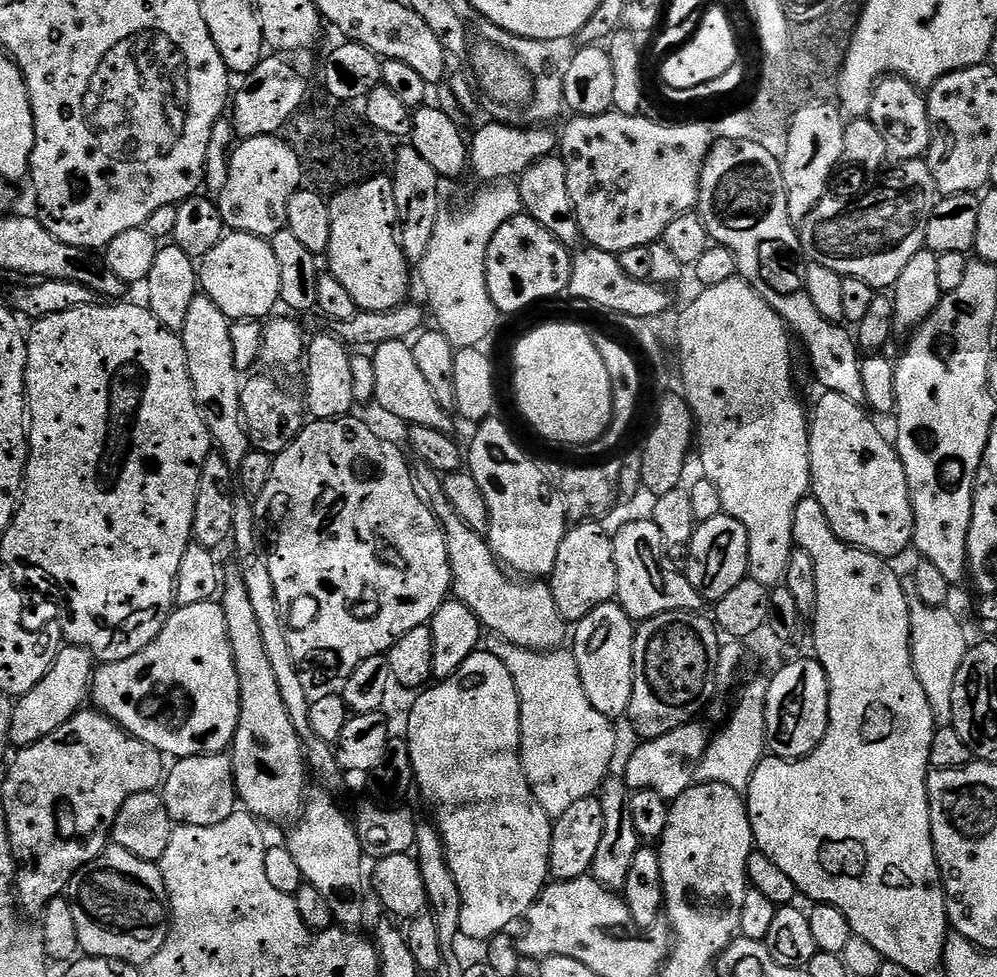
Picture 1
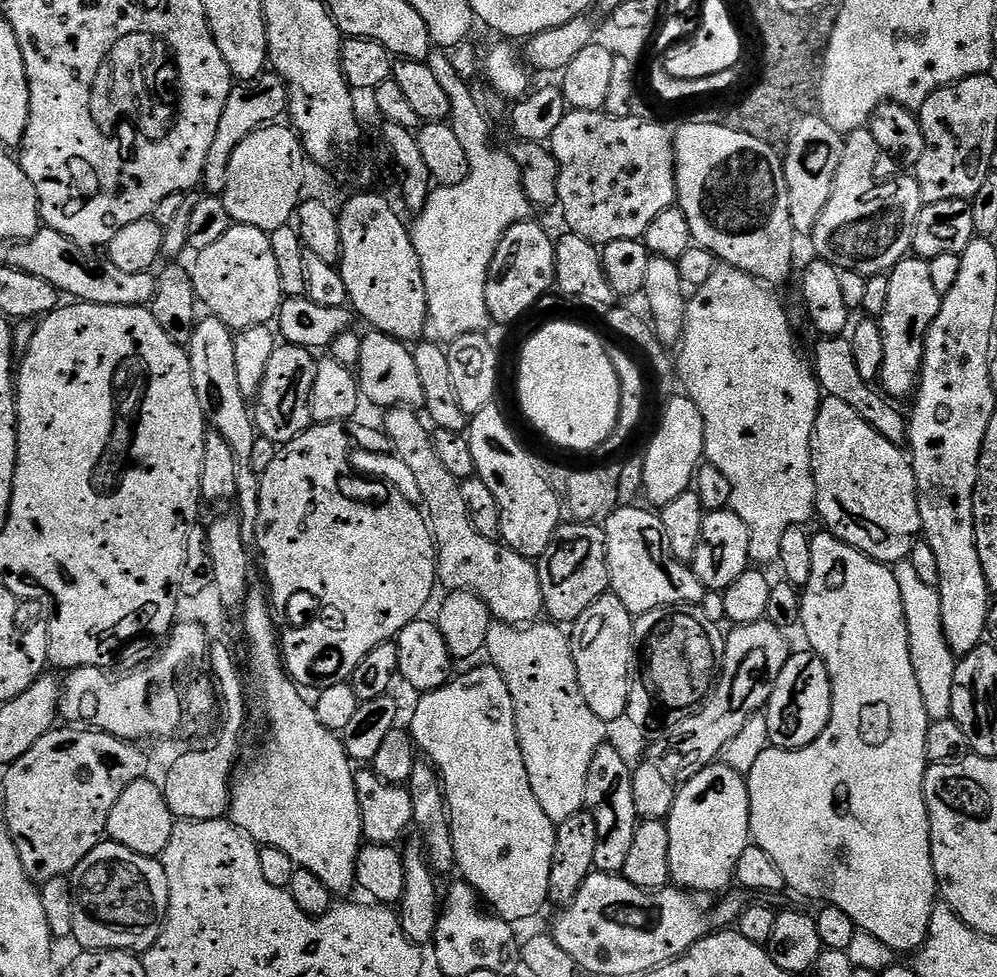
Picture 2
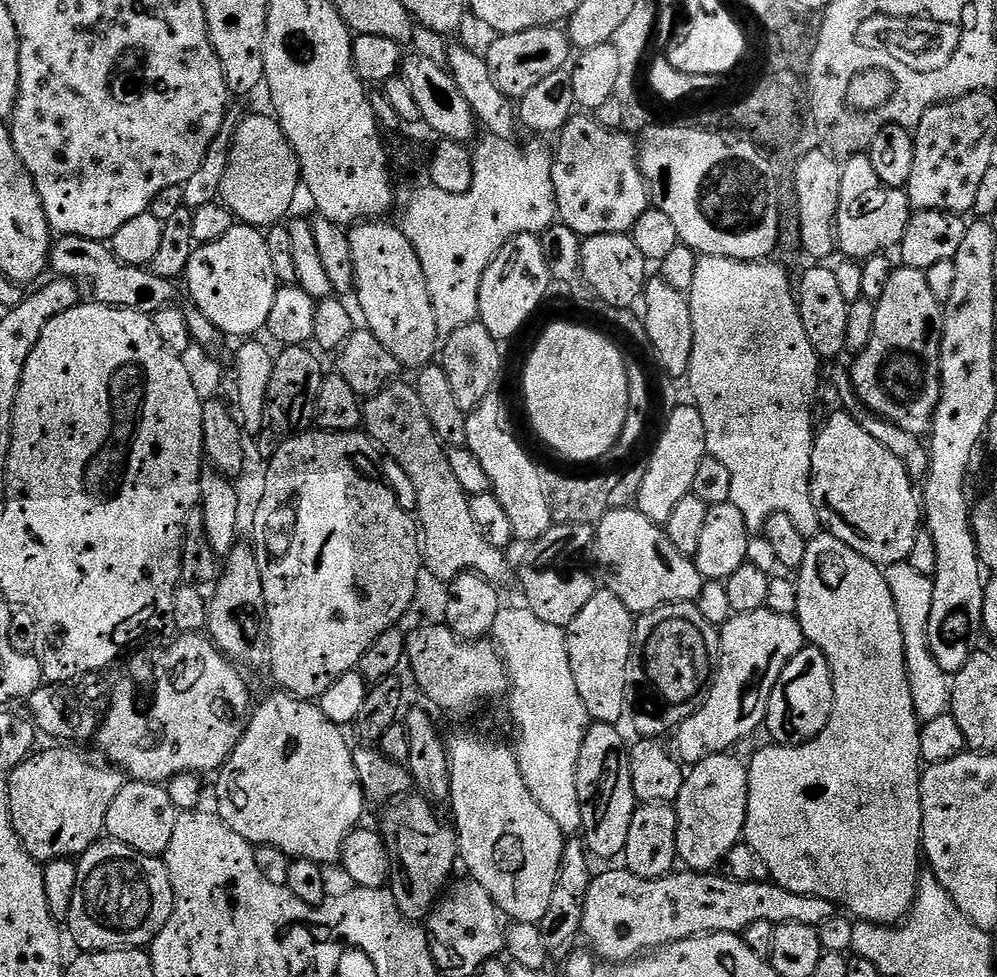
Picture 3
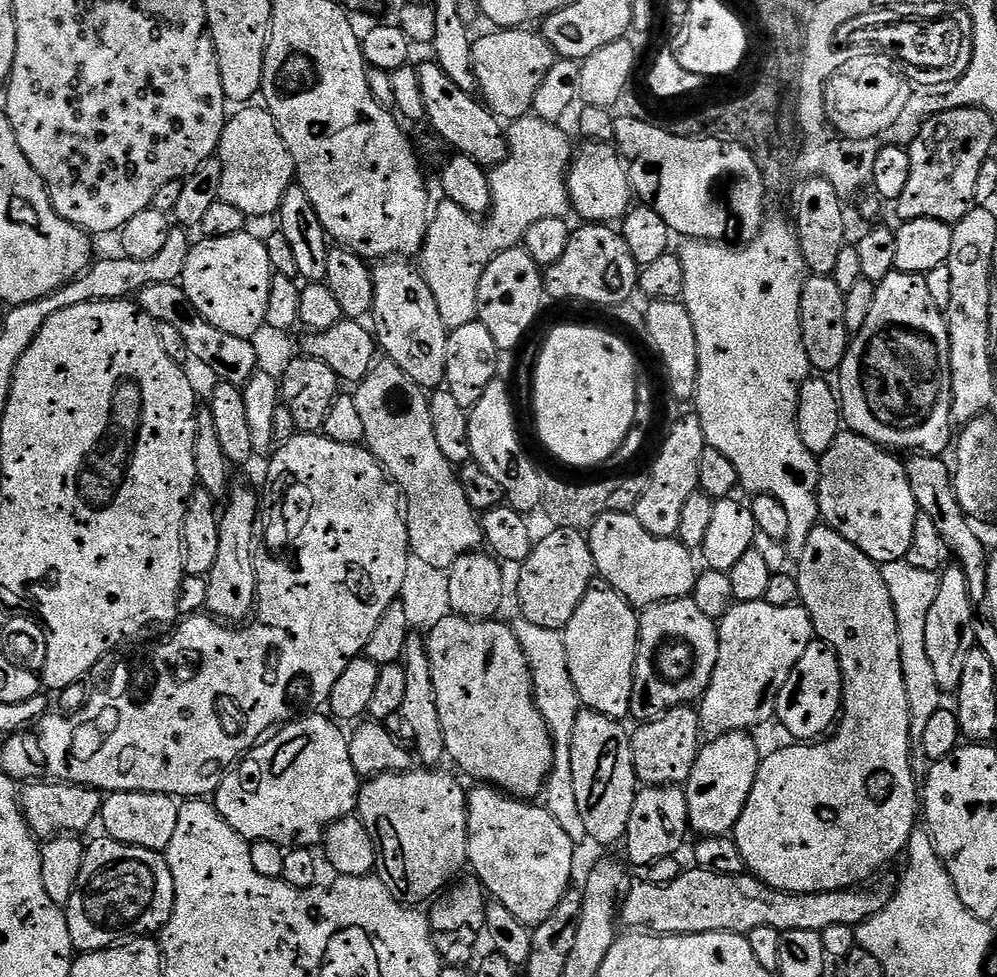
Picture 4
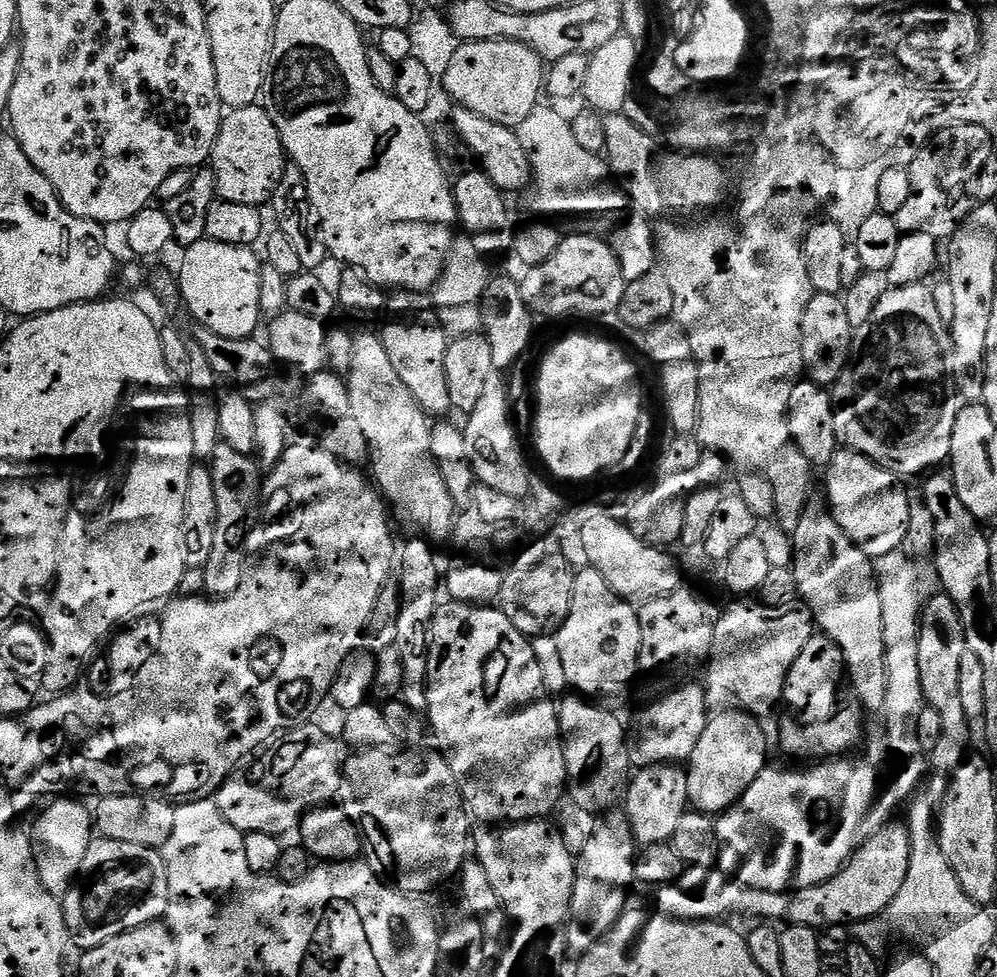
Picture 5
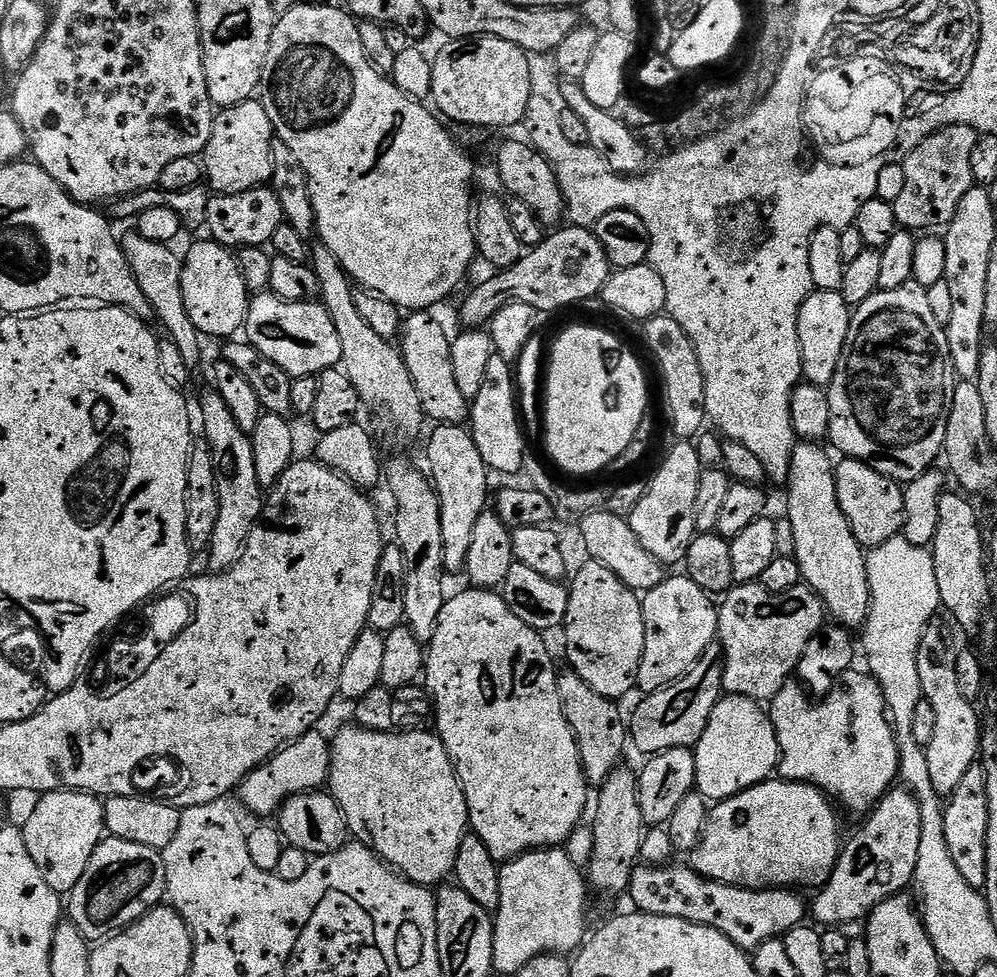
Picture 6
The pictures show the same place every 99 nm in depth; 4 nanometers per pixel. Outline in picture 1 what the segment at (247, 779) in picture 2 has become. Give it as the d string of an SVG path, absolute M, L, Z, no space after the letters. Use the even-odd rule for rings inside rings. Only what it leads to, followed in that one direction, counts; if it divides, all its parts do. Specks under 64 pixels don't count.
M327 791L318 792L317 796L307 797L302 819L292 826L297 828L289 830L286 846L290 854L294 854L294 862L298 862L298 870L302 870L306 883L326 894L330 910L334 910L336 924L341 928L360 930L368 912L366 868L364 872L366 857L360 848L353 817L349 813L347 816Z

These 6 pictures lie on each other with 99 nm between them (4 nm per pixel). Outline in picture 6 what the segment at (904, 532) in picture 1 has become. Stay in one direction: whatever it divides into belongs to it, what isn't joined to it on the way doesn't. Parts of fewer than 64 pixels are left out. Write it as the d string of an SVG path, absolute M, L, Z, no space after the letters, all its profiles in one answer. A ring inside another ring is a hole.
M841 459L836 464L836 493L838 506L850 522L854 538L865 549L877 548L882 542L901 535L904 527L904 488L886 474L878 474L870 466L857 460Z

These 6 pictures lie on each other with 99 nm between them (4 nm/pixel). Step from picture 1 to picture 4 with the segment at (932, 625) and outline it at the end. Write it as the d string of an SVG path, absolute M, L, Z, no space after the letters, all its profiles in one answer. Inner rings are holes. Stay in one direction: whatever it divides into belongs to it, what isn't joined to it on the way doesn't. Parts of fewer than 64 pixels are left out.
M907 558L879 565L879 569L882 582L886 582L886 590L890 590L890 602L894 602L894 614L898 618L902 678L906 678L906 702L910 702L910 734L913 741L918 742L930 722L930 717L938 714L942 707L938 677L934 675L930 654L926 654L926 617L930 615L930 606L934 606L934 597L938 594L940 572L918 570L918 566L910 566Z

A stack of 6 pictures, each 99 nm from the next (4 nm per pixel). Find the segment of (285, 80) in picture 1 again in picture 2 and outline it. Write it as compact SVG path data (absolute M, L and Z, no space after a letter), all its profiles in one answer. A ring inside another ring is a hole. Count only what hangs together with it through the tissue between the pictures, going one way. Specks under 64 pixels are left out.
M266 70L258 78L239 81L233 87L230 98L226 98L226 110L222 110L222 119L218 122L218 134L214 134L214 142L210 146L210 154L206 154L206 166L202 188L209 196L223 197L226 190L226 174L230 166L230 154L238 150L238 142L259 128L277 123L288 111L288 87L283 80L271 70Z

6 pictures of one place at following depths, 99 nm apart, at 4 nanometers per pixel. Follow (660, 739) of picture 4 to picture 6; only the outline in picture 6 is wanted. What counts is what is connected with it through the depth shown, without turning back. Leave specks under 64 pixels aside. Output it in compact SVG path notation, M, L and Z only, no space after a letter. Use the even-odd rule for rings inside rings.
M713 642L702 654L702 658L686 673L681 680L675 680L668 688L660 692L649 692L643 697L644 701L630 712L630 744L638 751L645 752L645 757L651 758L675 748L695 749L702 738L702 730L706 730L706 722L710 722L710 714L719 702L724 686L724 647L718 642Z

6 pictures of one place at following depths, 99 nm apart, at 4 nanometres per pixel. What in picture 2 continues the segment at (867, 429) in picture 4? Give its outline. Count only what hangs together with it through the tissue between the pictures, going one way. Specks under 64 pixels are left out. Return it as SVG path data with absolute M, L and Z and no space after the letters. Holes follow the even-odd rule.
M905 258L887 273L887 277L890 294L886 297L886 310L878 318L882 330L882 370L878 384L889 397L911 397L920 383L920 367L924 365L924 343L934 318L938 318L940 313L942 297L938 290L934 290L927 260Z

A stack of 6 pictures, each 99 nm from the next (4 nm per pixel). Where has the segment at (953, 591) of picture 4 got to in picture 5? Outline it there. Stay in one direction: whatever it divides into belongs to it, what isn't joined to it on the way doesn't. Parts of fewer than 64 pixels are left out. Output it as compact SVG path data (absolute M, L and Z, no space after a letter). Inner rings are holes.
M937 594L928 599L928 605L920 615L920 637L918 638L918 664L924 683L924 703L938 710L942 718L942 739L930 753L930 764L945 774L955 772L959 764L969 755L966 710L962 710L962 697L958 690L958 677L962 654L968 651L966 634L962 630L958 606L948 596Z

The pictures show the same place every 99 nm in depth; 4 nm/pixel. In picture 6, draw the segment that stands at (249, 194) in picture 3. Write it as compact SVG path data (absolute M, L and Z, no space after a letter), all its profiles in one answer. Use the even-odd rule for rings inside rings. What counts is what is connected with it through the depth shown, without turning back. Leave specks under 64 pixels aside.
M259 99L219 109L212 121L210 142L202 153L207 187L225 196L267 185L272 178L273 139L272 123Z

